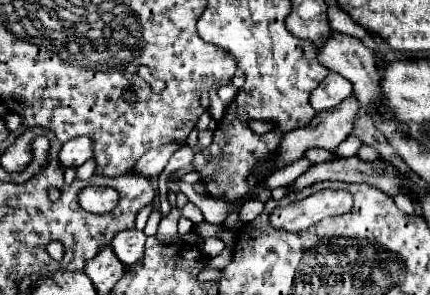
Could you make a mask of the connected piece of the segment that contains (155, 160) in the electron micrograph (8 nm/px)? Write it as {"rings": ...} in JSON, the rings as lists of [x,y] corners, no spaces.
{"rings":[[[172,142],[170,146],[154,148],[154,150],[146,152],[146,154],[144,154],[136,164],[134,164],[134,170],[140,172],[140,174],[144,174],[146,178],[158,176],[158,174],[166,168],[170,156],[172,156],[176,150],[178,150],[178,142]]]}

